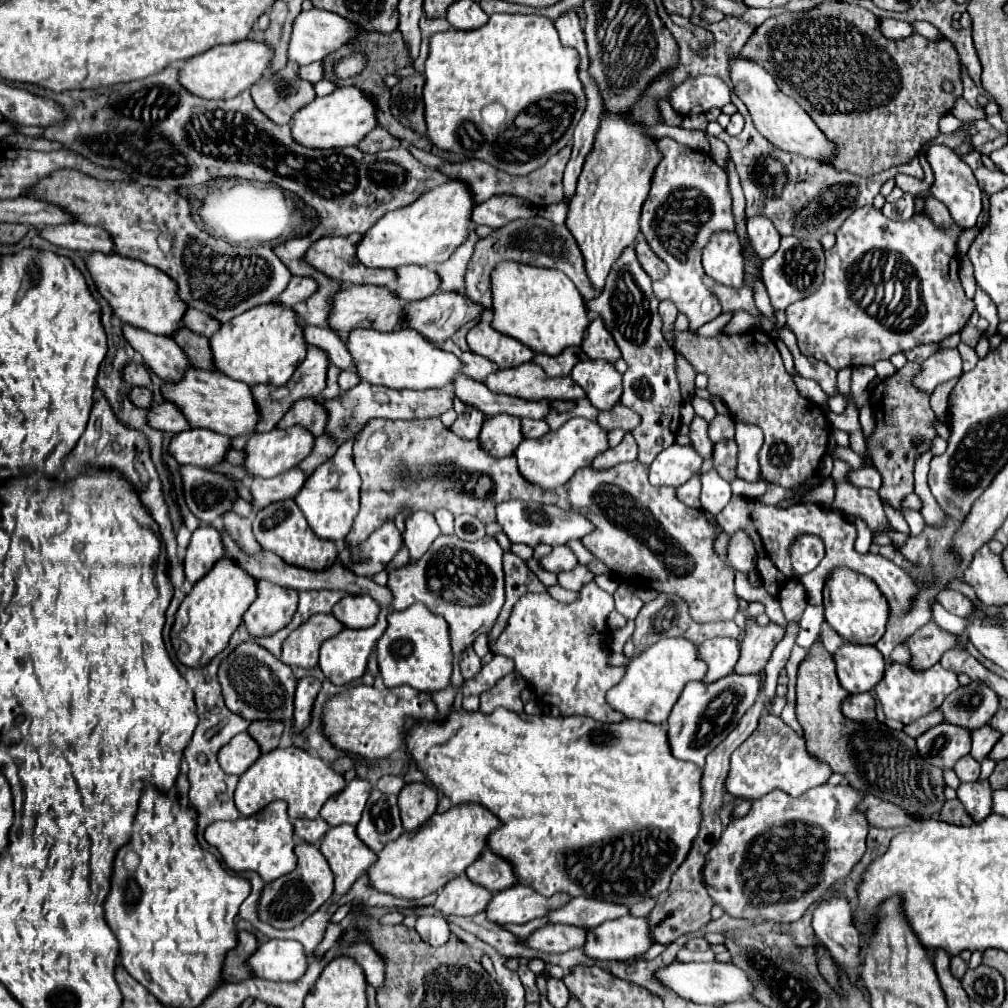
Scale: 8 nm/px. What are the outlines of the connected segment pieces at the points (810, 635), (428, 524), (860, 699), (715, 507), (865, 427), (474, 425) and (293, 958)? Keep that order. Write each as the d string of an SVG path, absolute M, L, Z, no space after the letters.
M808 603L806 611L800 619L800 635L798 635L796 643L808 649L816 641L816 637L820 635L822 623L824 623L824 605L810 605Z
M414 513L410 519L406 519L406 531L404 531L404 545L410 551L410 561L418 561L432 541L440 535L440 529L434 521L434 515L430 513Z
M870 693L850 695L846 697L846 701L842 701L842 713L852 721L872 721L876 715L874 707L876 707L876 701Z
M708 469L706 473L702 473L702 495L700 495L702 509L716 515L722 511L722 507L728 505L730 497L732 489L728 481L722 481L722 477L718 477L716 469Z
M864 405L864 407L862 407L862 411L860 411L860 425L862 425L862 431L864 431L866 437L874 431L876 421L874 421L874 413L872 413L870 405Z
M466 407L466 413L458 415L458 419L454 421L454 425L450 429L462 439L478 439L484 419L486 419L484 413L480 413L474 407Z
M270 939L258 945L256 953L246 961L246 967L254 979L290 983L304 975L308 959L298 941Z

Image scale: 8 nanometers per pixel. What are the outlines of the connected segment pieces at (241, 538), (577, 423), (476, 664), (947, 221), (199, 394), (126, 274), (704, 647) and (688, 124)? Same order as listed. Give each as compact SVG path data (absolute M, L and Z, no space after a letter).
M232 511L226 513L226 517L222 519L224 519L224 529L230 533L230 537L234 537L234 541L238 541L238 545L242 545L242 549L246 549L246 553L258 553L258 549L262 549L258 541L254 541L250 519L238 517Z
M574 417L566 421L558 431L548 431L546 437L534 441L524 439L516 449L516 459L518 459L518 469L526 481L542 489L556 489L566 481L570 481L570 477L580 467L590 465L592 459L606 449L608 449L606 431L598 423L592 423L582 417Z
M470 647L470 649L464 649L462 655L460 655L460 671L462 671L462 677L464 677L464 679L474 677L474 675L480 671L480 667L482 667L482 661L480 661L480 657L474 653L474 649L472 649L472 647Z
M926 197L926 199L924 199L924 209L922 209L922 213L926 213L930 219L934 219L934 223L940 225L942 229L944 229L944 225L946 225L946 229L948 229L950 225L954 225L954 219L950 217L946 205L940 203L940 201L934 199L934 197Z
M188 369L184 379L178 383L170 383L162 387L162 393L168 401L176 403L188 423L192 427L202 427L210 429L228 437L242 437L242 435L252 435L256 431L256 425L260 421L258 405L252 401L252 391L246 383L234 381L226 377L220 371L204 371L204 369Z
M88 253L86 263L94 283L98 285L100 295L112 305L114 315L122 323L136 325L140 329L164 337L174 337L174 333L182 327L182 317L186 315L188 305L180 301L176 289L178 285L174 279L166 277L166 273L148 267L142 261L134 261L118 255L104 255L104 253Z
M718 637L704 641L700 645L700 657L708 663L708 673L704 681L716 681L734 671L740 657L740 641L732 637Z
M700 113L700 115L692 115L692 117L684 117L684 123L682 123L682 127L686 127L686 129L702 129L702 131L706 131L706 115L704 113Z

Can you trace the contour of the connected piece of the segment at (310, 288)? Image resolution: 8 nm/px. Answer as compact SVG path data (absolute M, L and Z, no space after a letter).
M292 277L290 285L286 287L286 291L276 301L286 305L286 307L292 307L292 305L312 297L316 291L318 291L316 279L312 279L312 277Z

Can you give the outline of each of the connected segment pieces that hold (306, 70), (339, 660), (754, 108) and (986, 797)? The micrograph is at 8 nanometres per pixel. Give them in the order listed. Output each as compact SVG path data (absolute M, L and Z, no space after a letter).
M316 61L316 63L310 63L310 65L302 67L302 69L300 69L300 77L306 79L306 81L310 81L310 83L320 81L320 79L324 77L324 67L322 67L322 63Z
M381 607L376 625L366 627L366 629L344 629L336 637L326 639L322 643L322 647L320 647L320 669L326 675L326 679L330 679L334 685L348 685L348 683L352 683L364 675L372 649L374 649L376 641L382 637L382 633L386 631L388 613L390 613L388 607Z
M736 57L730 63L730 77L734 83L734 91L748 107L756 129L772 145L776 145L778 149L784 149L786 153L798 153L802 157L810 157L810 159L818 159L818 161L834 159L836 145L824 137L824 133L816 127L816 123L810 119L810 115L792 97L786 97L784 93L780 93L774 77L764 67L760 67L754 61Z
M988 779L960 783L956 793L974 821L982 821L984 817L988 817L992 813L992 789L990 789Z

